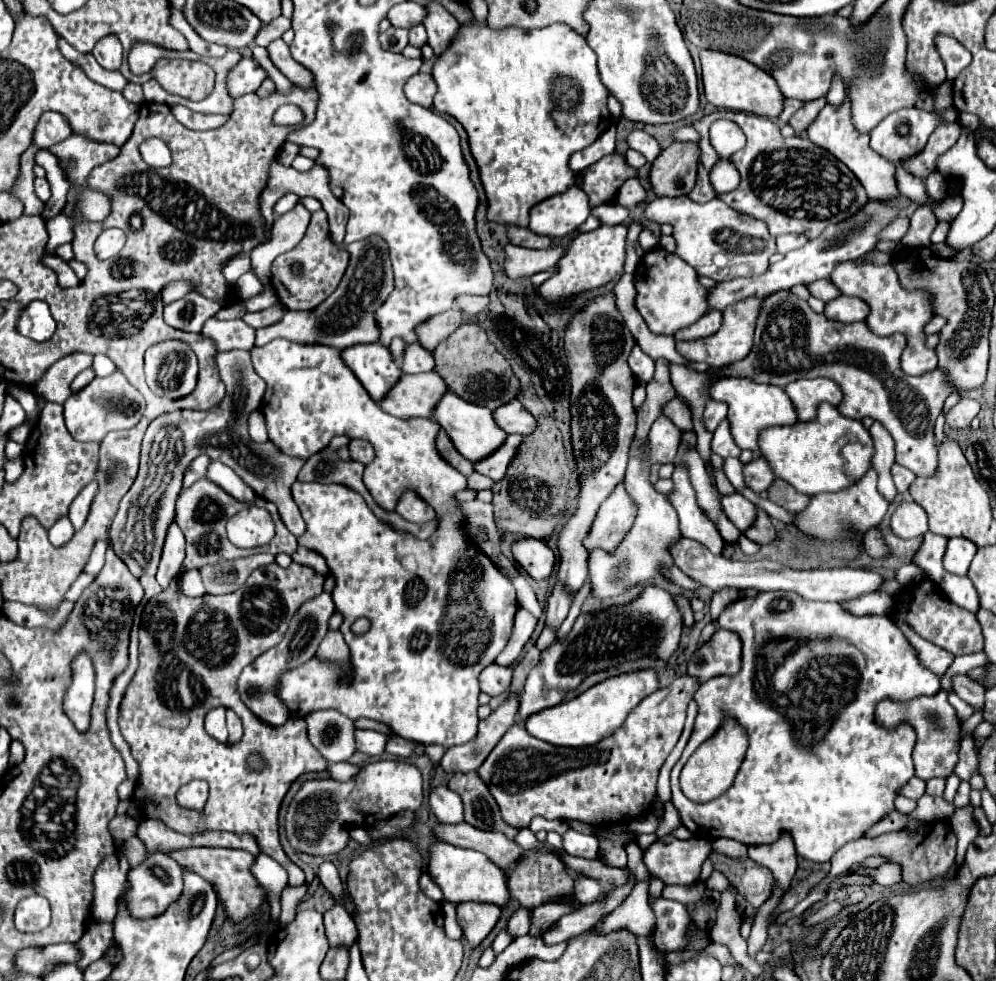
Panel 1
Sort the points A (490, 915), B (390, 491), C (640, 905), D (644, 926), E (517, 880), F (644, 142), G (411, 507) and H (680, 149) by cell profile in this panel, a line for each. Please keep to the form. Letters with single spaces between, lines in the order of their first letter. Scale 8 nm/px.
A
B
C D
E
F
G
H

